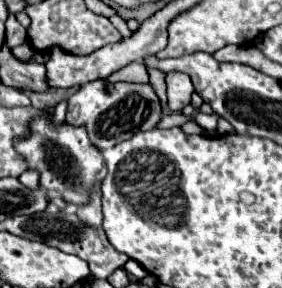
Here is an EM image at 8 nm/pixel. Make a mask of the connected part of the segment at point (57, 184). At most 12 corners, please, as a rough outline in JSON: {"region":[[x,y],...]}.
{"region":[[52,112],[16,140],[40,186],[88,202],[102,154]]}

